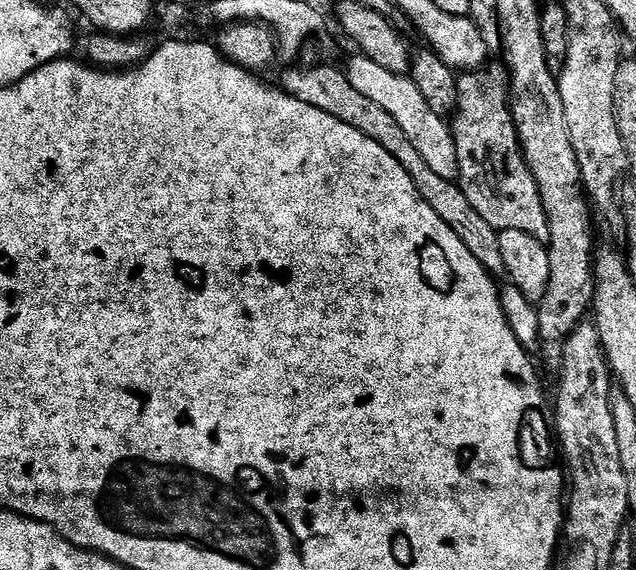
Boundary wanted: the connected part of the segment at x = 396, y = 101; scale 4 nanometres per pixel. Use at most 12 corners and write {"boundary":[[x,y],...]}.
{"boundary":[[362,54],[349,82],[393,114],[441,178],[458,181],[451,125],[429,107],[410,75]]}

